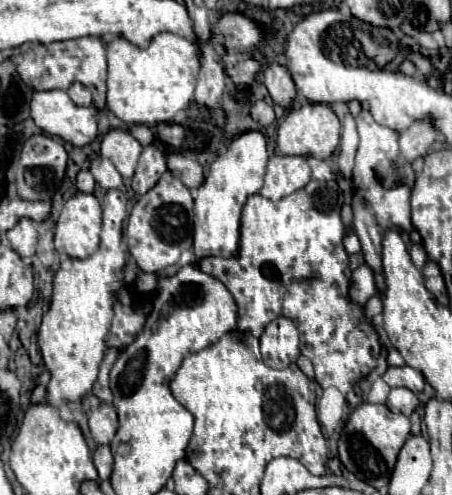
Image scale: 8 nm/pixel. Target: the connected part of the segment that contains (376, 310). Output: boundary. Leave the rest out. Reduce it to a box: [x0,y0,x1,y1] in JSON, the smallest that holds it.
[364,293,383,318]

